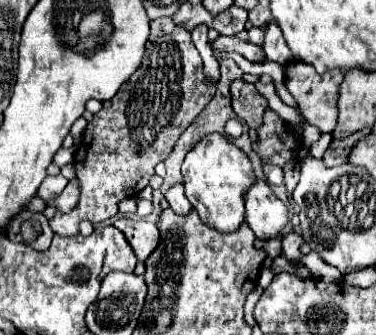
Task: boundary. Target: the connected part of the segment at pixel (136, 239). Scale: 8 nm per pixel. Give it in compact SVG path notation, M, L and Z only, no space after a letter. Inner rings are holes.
M117 218L113 226L125 234L139 260L147 260L159 244L159 228L155 222Z

